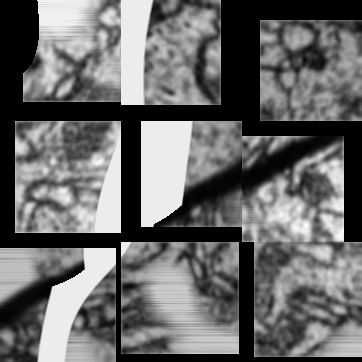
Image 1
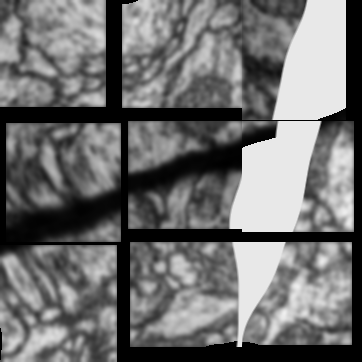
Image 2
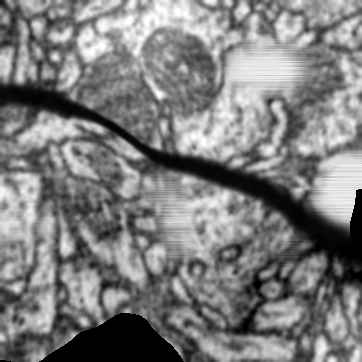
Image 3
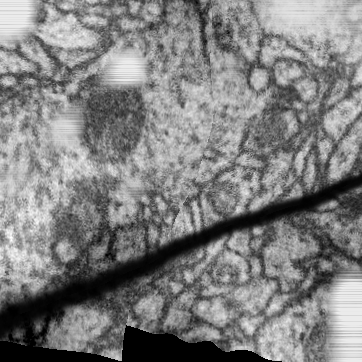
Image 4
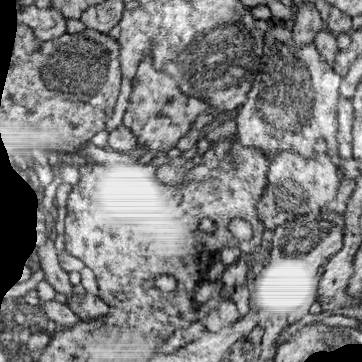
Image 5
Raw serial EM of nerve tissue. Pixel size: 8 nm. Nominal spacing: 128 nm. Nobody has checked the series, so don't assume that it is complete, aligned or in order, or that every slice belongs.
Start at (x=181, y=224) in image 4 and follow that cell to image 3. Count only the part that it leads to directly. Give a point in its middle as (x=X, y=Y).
(x=156, y=259)

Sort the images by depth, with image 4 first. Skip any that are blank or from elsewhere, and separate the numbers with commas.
4, 1, 2, 3, 5

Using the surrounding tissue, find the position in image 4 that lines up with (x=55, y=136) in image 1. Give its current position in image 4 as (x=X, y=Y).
(x=71, y=108)

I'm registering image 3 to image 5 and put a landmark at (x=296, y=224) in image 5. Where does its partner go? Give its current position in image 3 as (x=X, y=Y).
(x=97, y=183)

